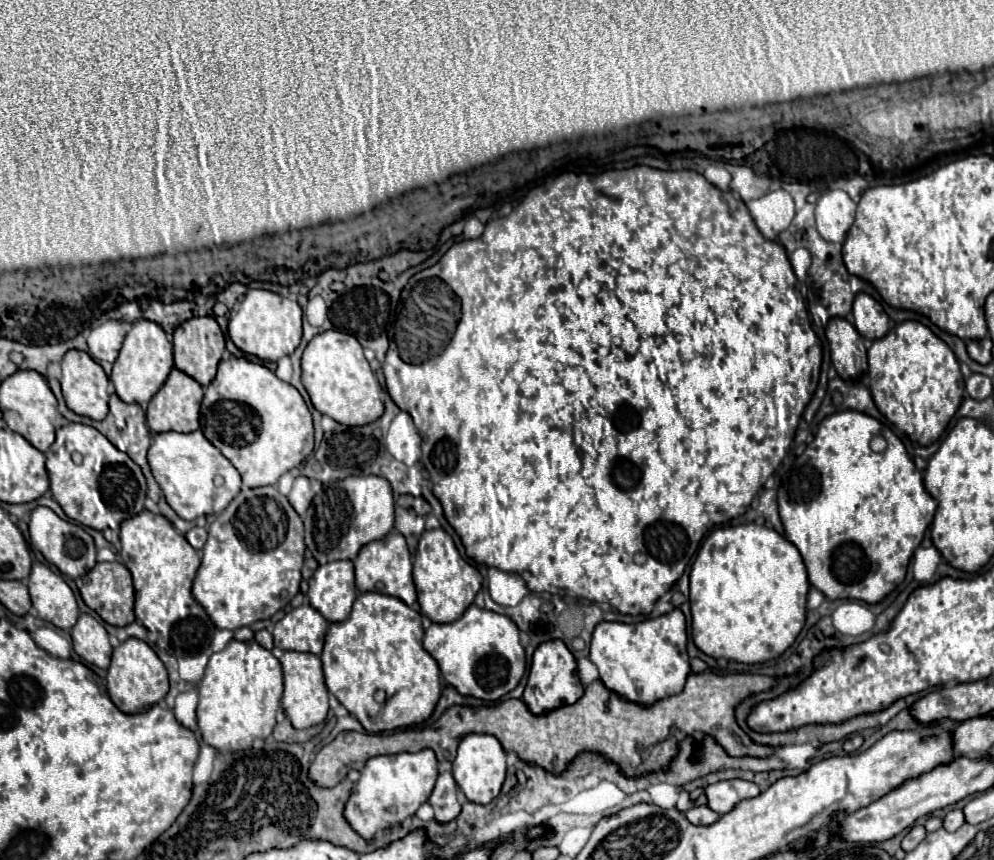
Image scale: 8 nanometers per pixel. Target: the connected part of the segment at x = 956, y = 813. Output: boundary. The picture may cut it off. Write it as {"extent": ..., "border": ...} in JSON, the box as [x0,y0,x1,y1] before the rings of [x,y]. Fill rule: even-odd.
{"extent":[943,809,965,831],"border":[[[953,809],[953,811],[949,811],[949,813],[945,815],[945,823],[943,823],[943,827],[945,827],[947,831],[957,831],[963,823],[965,823],[963,809]]]}

